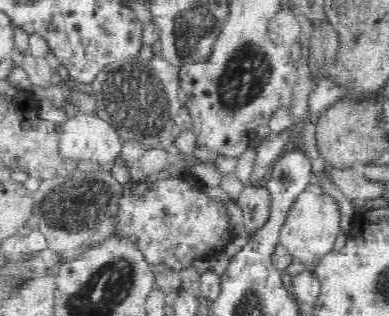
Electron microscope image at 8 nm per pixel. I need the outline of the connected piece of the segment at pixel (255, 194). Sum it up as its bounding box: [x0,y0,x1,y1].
[236,186,270,233]

